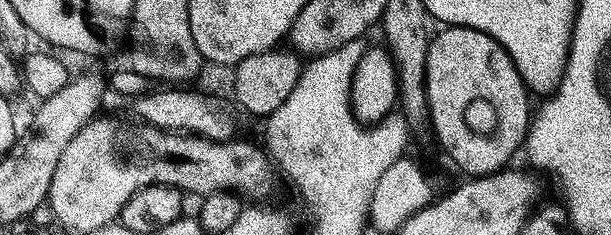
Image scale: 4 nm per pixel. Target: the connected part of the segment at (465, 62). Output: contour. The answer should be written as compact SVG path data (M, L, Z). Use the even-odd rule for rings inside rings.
M464 25L440 28L440 33L430 38L427 47L427 98L431 112L430 128L435 129L439 145L451 156L451 161L467 175L498 173L508 164L515 152L520 152L527 136L527 127L533 116L533 105L527 102L529 90L524 85L513 59L485 31Z

